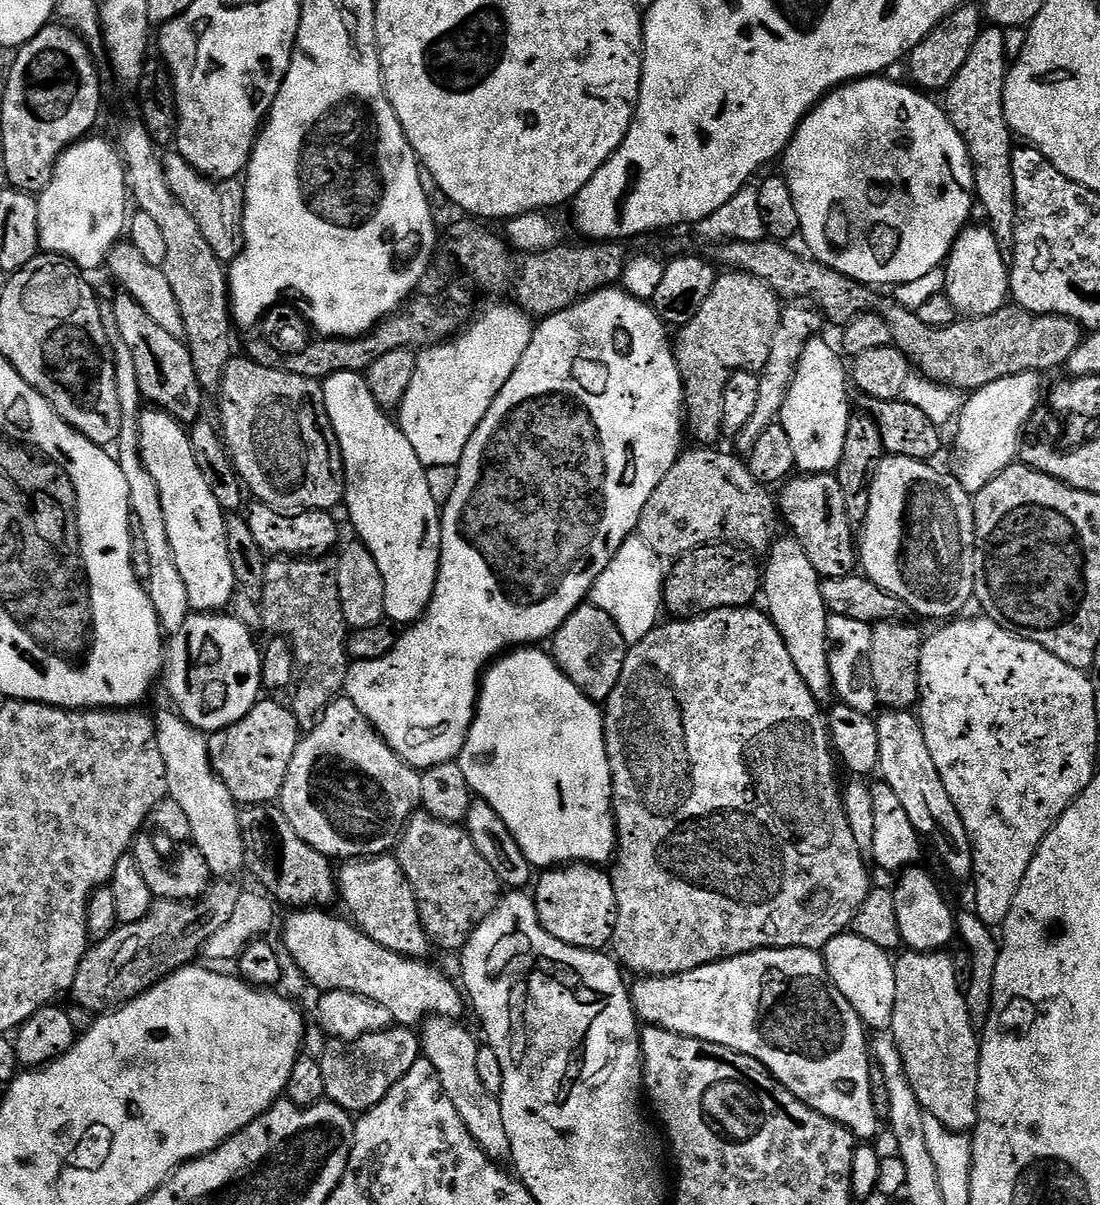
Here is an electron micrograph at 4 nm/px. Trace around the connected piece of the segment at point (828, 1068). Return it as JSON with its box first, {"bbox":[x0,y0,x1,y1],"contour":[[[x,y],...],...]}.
{"bbox":[631,948,882,1142],"contour":[[[759,948],[757,952],[747,952],[741,956],[733,956],[731,960],[719,960],[706,966],[698,966],[689,972],[683,972],[677,976],[650,976],[640,978],[637,984],[631,985],[632,1005],[636,1011],[637,1017],[645,1025],[654,1028],[665,1028],[671,1032],[676,1032],[680,1036],[693,1036],[706,1042],[714,1042],[718,1046],[726,1046],[735,1052],[746,1054],[754,1058],[762,1066],[766,1066],[772,1077],[786,1090],[793,1092],[806,1106],[818,1110],[826,1118],[838,1122],[846,1130],[850,1130],[852,1135],[860,1142],[875,1141],[875,1136],[879,1134],[882,1128],[882,1121],[874,1112],[874,1098],[872,1097],[870,1074],[873,1065],[870,1063],[870,1040],[866,1035],[866,1029],[862,1021],[858,1018],[856,1011],[842,998],[838,986],[834,986],[832,975],[826,970],[824,957],[815,948]]]}

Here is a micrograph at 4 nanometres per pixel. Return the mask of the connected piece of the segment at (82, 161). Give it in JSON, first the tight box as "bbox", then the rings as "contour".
{"bbox":[38,138,130,270],"contour":[[[85,138],[58,158],[54,174],[39,193],[38,238],[41,249],[74,261],[81,270],[105,267],[110,250],[126,232],[130,219],[128,183],[119,151],[104,140]]]}

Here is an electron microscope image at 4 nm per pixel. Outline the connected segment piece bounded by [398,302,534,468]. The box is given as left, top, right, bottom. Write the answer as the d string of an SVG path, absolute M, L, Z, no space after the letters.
M508 303L490 305L451 340L417 355L410 390L398 409L398 423L425 468L459 465L478 422L486 418L486 410L522 362L522 354L532 341L534 320L523 308Z

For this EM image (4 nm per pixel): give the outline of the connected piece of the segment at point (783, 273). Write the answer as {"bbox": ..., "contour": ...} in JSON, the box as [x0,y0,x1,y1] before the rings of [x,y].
{"bbox":[715,238,1082,394],"contour":[[[771,238],[760,241],[725,240],[717,243],[715,248],[717,265],[724,264],[720,266],[762,278],[762,282],[773,288],[781,301],[807,302],[819,309],[827,319],[829,316],[837,326],[850,323],[859,313],[879,312],[882,318],[886,318],[886,326],[890,326],[892,344],[906,354],[909,364],[918,370],[919,375],[964,394],[971,394],[990,382],[1023,372],[1045,374],[1051,368],[1063,369],[1074,350],[1078,350],[1082,339],[1082,329],[1076,320],[1065,316],[1034,314],[1019,306],[1005,306],[982,316],[957,318],[953,324],[943,326],[924,324],[919,314],[905,308],[895,298],[880,300],[876,293],[879,291],[869,285],[835,272],[815,258],[799,256],[791,252],[788,246]]]}

